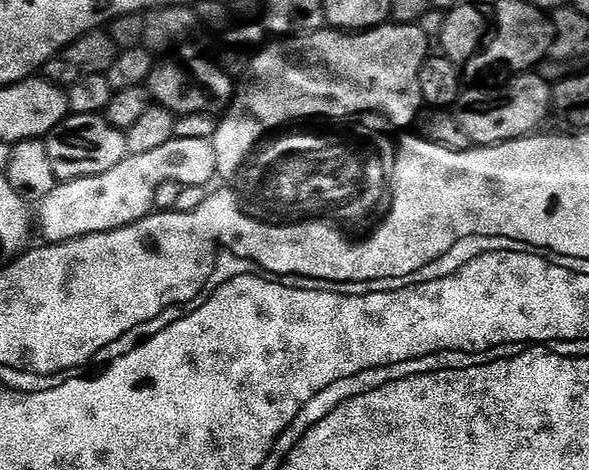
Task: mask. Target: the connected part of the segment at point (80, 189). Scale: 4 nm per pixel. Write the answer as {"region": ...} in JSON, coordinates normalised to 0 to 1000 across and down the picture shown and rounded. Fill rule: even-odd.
{"region":[[[295,289],[290,302],[255,319],[251,328],[217,330],[202,353],[188,353],[182,370],[154,379],[112,383],[98,389],[95,400],[65,432],[66,485],[76,519],[112,519],[115,511],[136,511],[139,502],[160,502],[170,494],[194,494],[219,477],[233,477],[260,451],[263,404],[284,387],[297,387],[309,400],[348,400],[368,374],[365,319],[357,300],[345,294],[304,294]]]}

